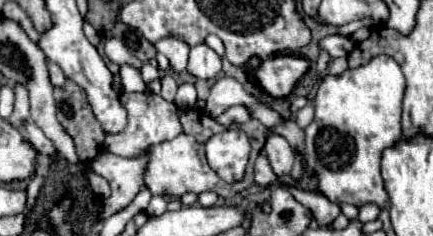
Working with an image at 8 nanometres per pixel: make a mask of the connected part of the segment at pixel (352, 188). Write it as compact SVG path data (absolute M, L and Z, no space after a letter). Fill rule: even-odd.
M385 54L373 58L373 60L371 60L369 64L365 64L365 66L359 66L359 68L355 68L355 70L347 70L347 72L343 72L341 76L325 76L323 82L319 84L317 96L315 96L315 100L313 100L313 104L315 104L315 118L313 118L313 122L305 128L305 164L309 166L309 174L303 174L303 180L301 180L299 186L301 186L303 190L309 190L309 192L319 192L319 194L327 196L327 198L329 198L331 202L335 202L335 204L353 204L353 206L361 208L361 206L365 206L365 202L373 202L373 204L377 204L381 210L389 208L389 196L387 196L385 186L383 186L383 178L381 178L379 164L381 164L381 154L383 154L383 150L395 146L395 144L401 140L401 100L403 100L404 92L405 78L404 75L401 74L401 68L399 68L397 62L393 62L393 58L389 58L389 56L385 56Z

